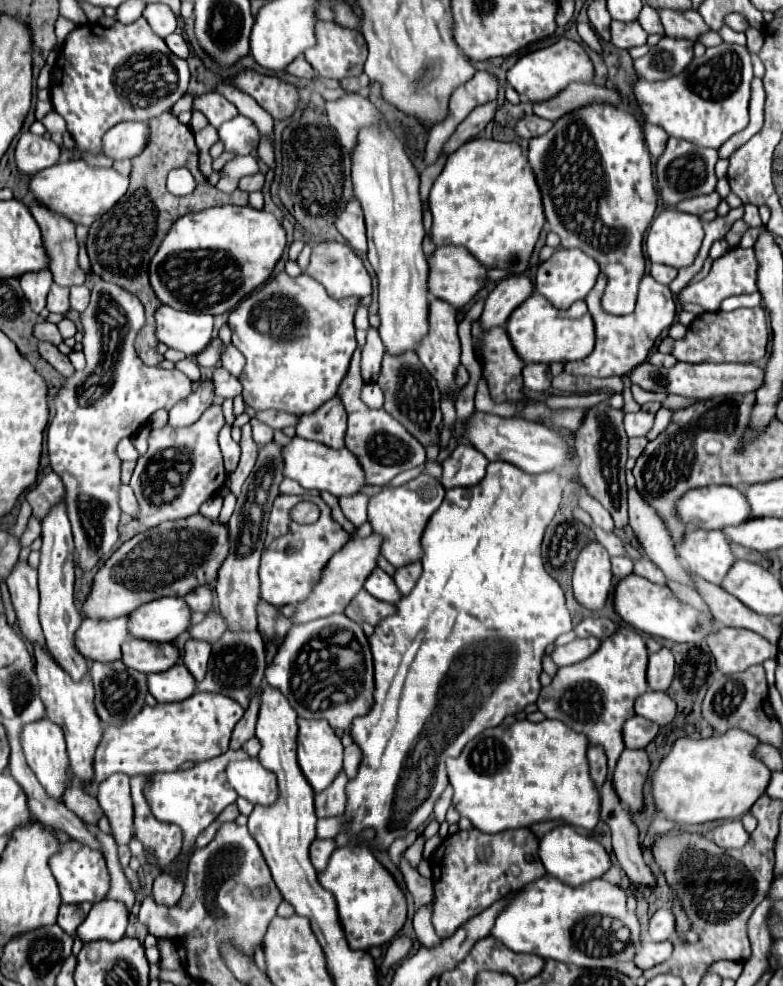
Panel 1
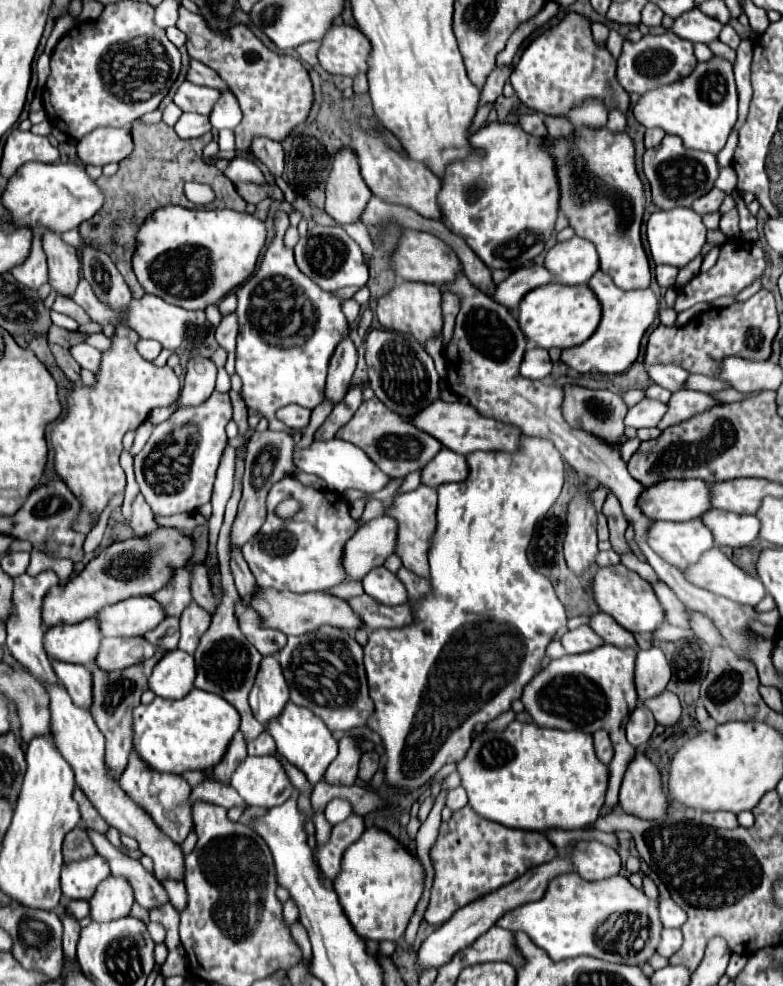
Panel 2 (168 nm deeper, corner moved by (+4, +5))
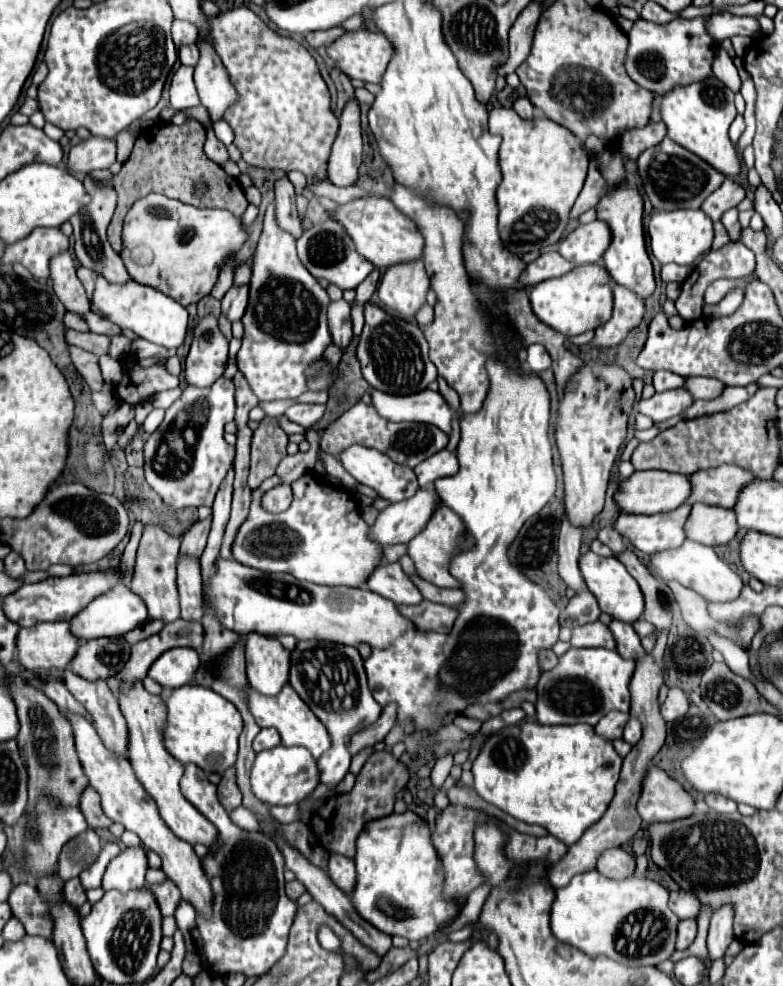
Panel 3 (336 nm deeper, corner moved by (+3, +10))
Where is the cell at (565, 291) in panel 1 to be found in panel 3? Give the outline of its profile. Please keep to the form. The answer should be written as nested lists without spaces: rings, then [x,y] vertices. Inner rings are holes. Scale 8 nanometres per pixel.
[[[600,221],[580,225],[570,231],[558,245],[558,253],[574,265],[600,263],[610,245],[610,231]]]

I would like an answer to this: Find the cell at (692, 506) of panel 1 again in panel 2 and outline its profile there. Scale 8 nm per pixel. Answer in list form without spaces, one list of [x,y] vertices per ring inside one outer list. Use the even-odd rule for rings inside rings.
[[[665,480],[641,494],[641,510],[651,520],[685,522],[703,516],[709,508],[709,486],[703,480]]]

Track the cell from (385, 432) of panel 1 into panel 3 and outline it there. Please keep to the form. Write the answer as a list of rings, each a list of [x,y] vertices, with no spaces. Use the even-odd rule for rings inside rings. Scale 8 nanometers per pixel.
[[[358,401],[356,405],[352,405],[344,415],[340,415],[334,423],[330,423],[324,433],[322,433],[322,441],[320,447],[326,453],[340,453],[342,447],[348,445],[366,445],[366,447],[374,447],[380,453],[388,455],[394,463],[400,465],[408,465],[408,467],[416,467],[418,463],[426,461],[428,457],[432,457],[434,453],[442,451],[448,445],[448,437],[446,433],[442,433],[440,429],[434,429],[434,425],[422,425],[422,423],[392,423],[386,421],[384,417],[378,415],[376,407],[372,403],[364,403]]]

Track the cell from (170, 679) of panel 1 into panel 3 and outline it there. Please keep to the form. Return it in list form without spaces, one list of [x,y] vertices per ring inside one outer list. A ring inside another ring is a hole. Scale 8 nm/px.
[[[178,647],[162,653],[158,661],[150,667],[150,677],[162,687],[176,689],[186,683],[192,683],[200,667],[200,655],[190,647]]]

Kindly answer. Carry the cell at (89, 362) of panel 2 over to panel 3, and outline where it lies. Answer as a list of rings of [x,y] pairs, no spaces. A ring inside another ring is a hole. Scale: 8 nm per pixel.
[[[100,355],[98,357],[98,365],[102,369],[102,377],[108,385],[116,385],[122,377],[122,367],[118,361],[114,361],[110,355]]]

